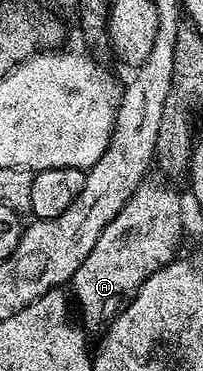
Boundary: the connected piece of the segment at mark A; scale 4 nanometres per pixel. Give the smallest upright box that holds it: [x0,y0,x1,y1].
[71,180,183,333]

